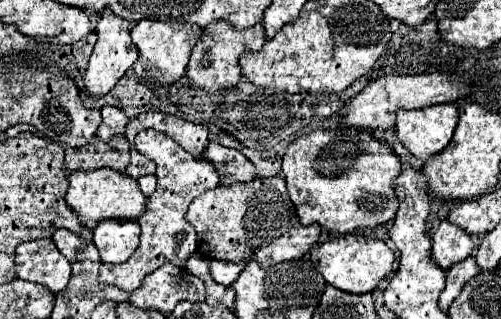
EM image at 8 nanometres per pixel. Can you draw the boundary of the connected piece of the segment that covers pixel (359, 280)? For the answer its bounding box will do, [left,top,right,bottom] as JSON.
[311,234,395,294]

